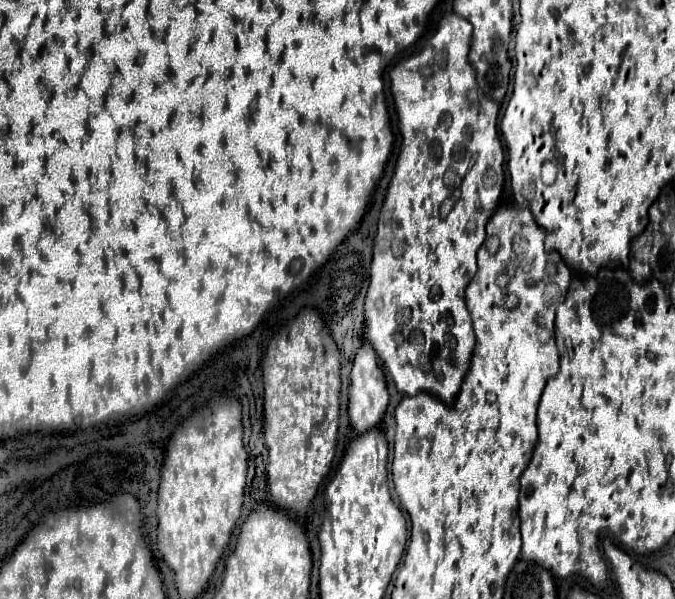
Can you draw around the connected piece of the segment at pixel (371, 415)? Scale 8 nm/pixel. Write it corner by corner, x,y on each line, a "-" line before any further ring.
362,343
354,355
354,367
350,373
350,405
348,405
348,417
356,433
364,433
376,425
380,425
384,413
388,407
388,389
386,389
386,377
380,367
376,351
368,343

